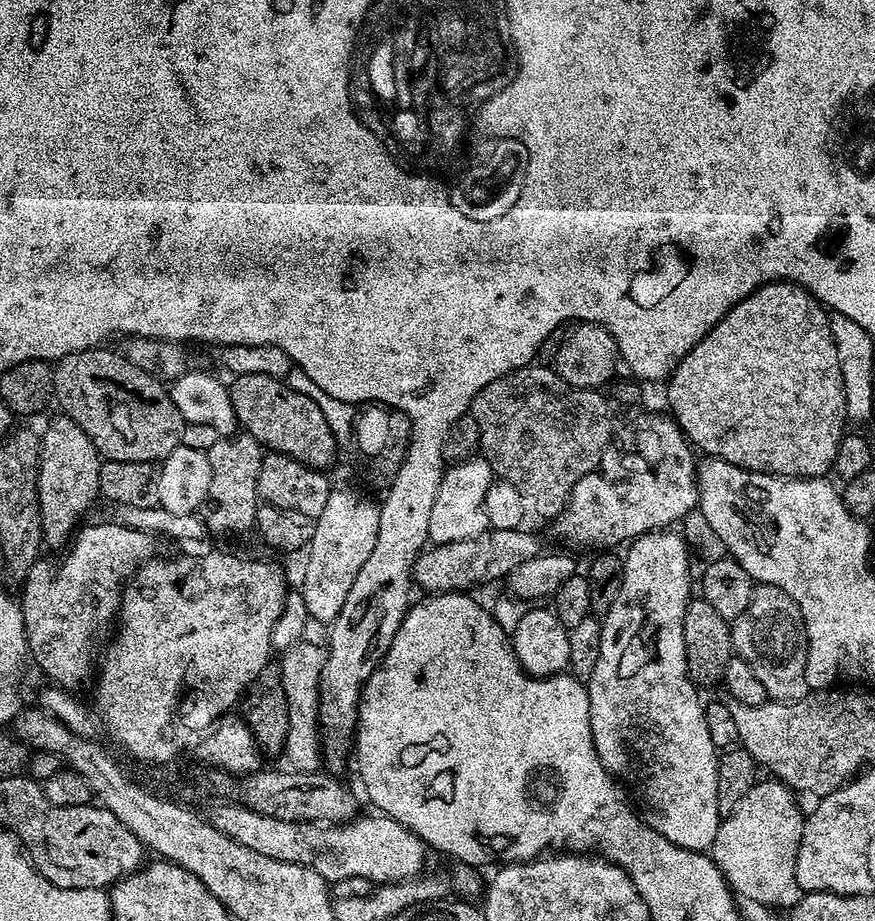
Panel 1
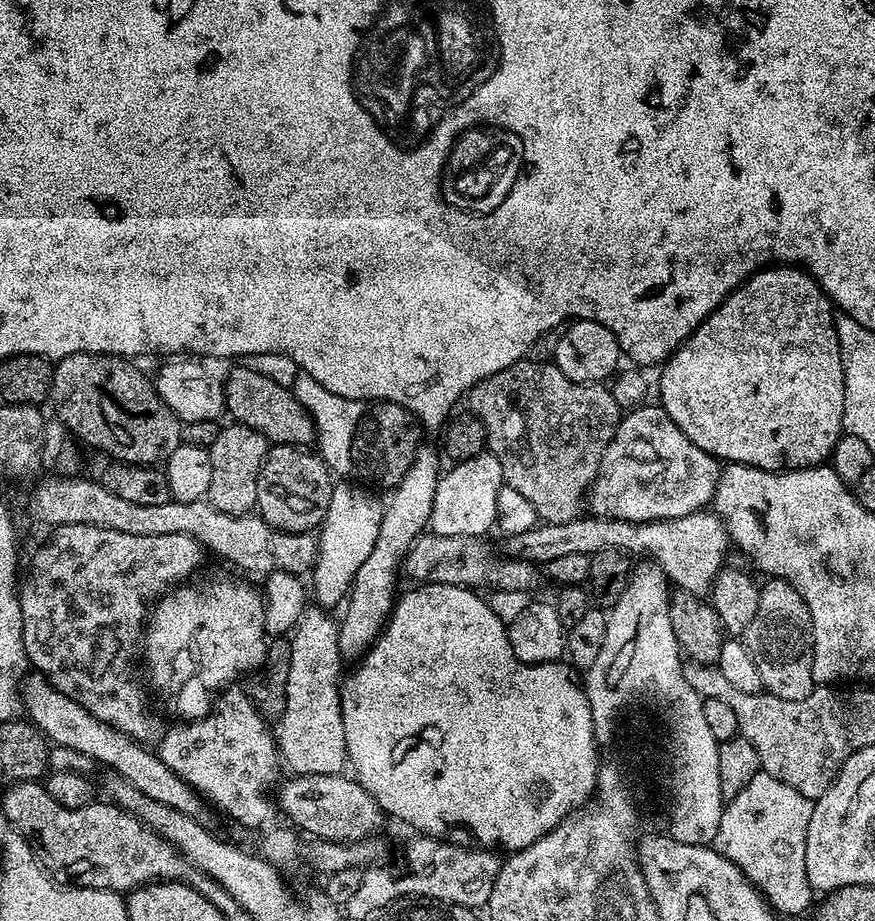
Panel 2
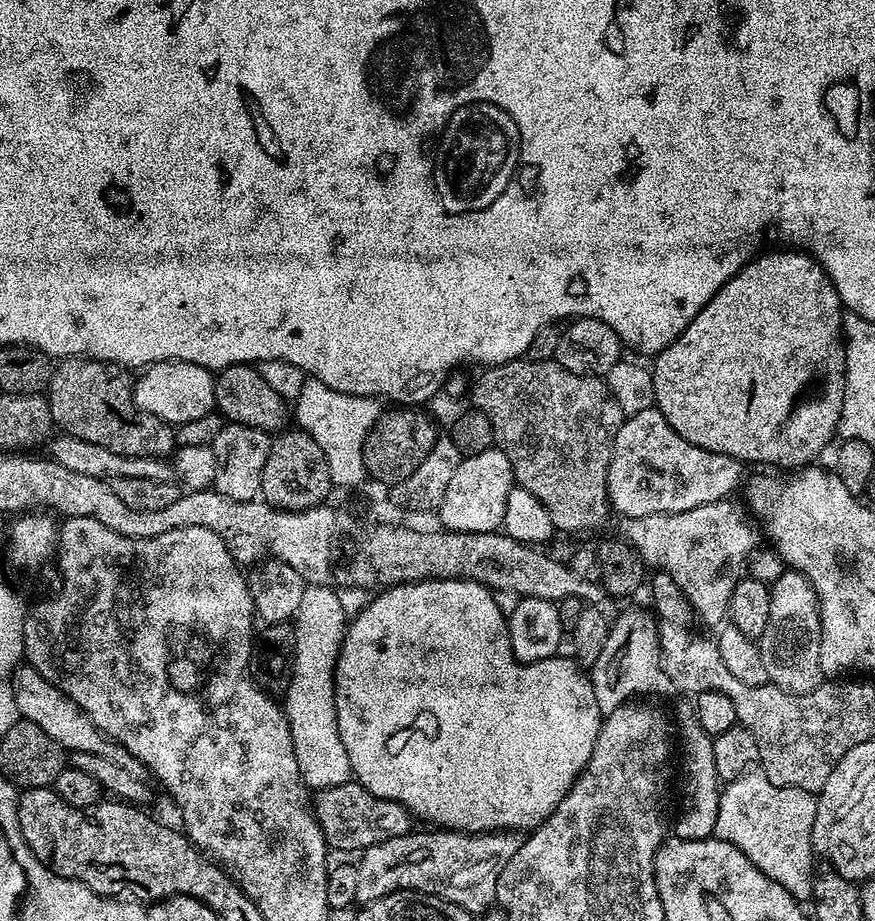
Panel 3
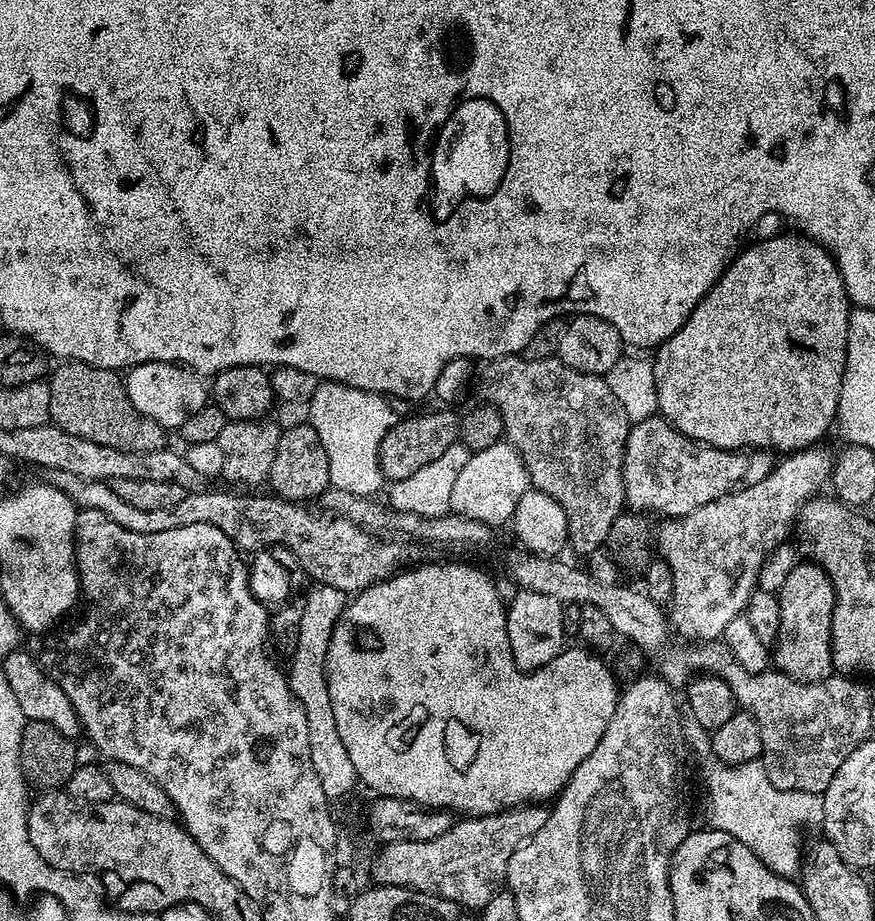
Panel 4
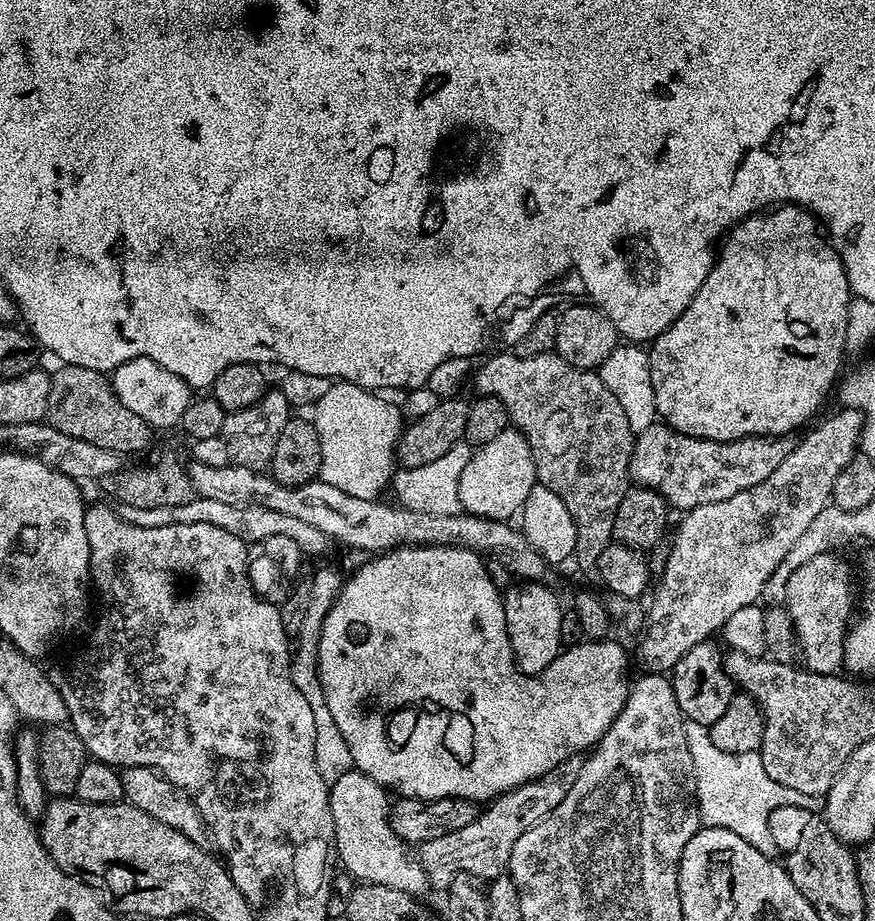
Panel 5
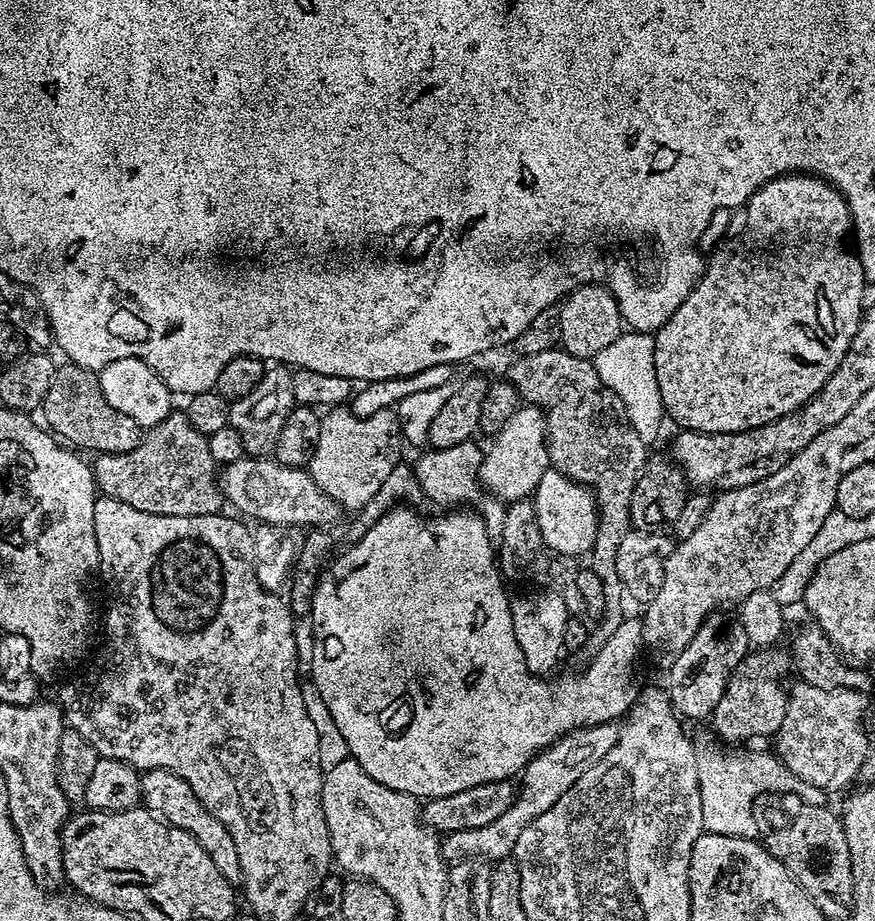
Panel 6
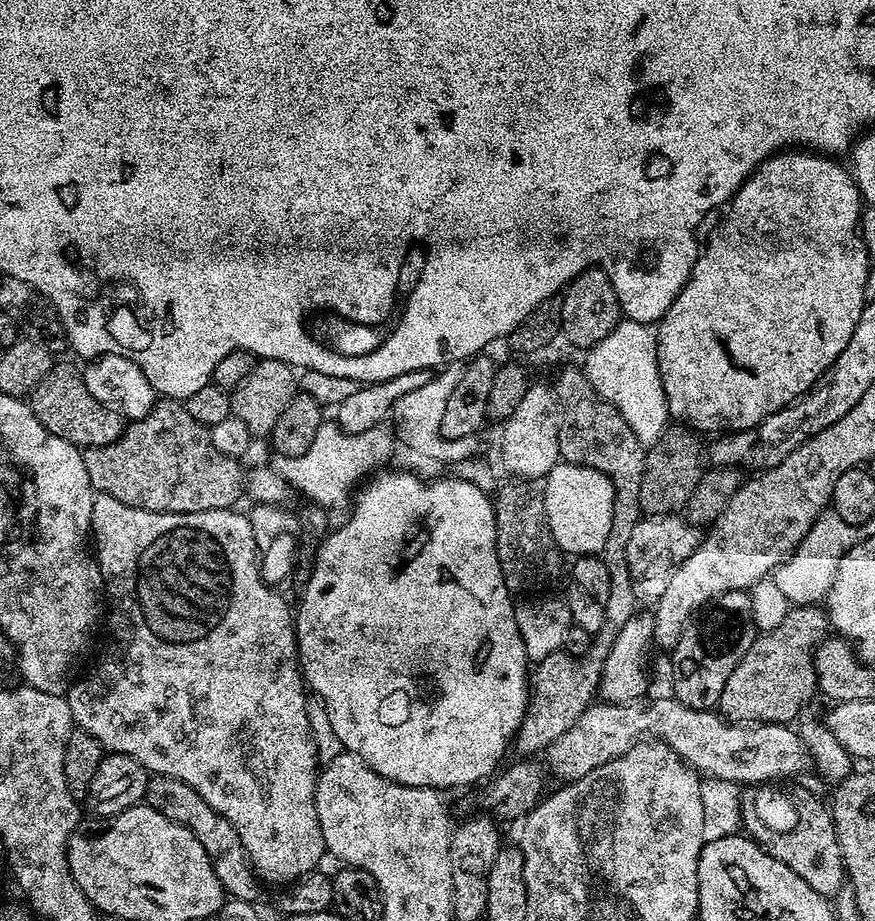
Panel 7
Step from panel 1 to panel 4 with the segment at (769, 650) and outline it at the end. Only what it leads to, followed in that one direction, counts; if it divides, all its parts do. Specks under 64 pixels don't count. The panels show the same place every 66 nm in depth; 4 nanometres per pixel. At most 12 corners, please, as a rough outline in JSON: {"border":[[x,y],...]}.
{"border":[[797,562],[778,593],[775,671],[815,684],[836,591]]}

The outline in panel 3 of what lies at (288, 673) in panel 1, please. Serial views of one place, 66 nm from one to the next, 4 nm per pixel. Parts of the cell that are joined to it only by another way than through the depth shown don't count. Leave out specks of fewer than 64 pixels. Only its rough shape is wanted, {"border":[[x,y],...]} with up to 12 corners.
{"border":[[305,587],[282,704],[312,790],[352,776],[338,734],[346,615],[335,587]]}

